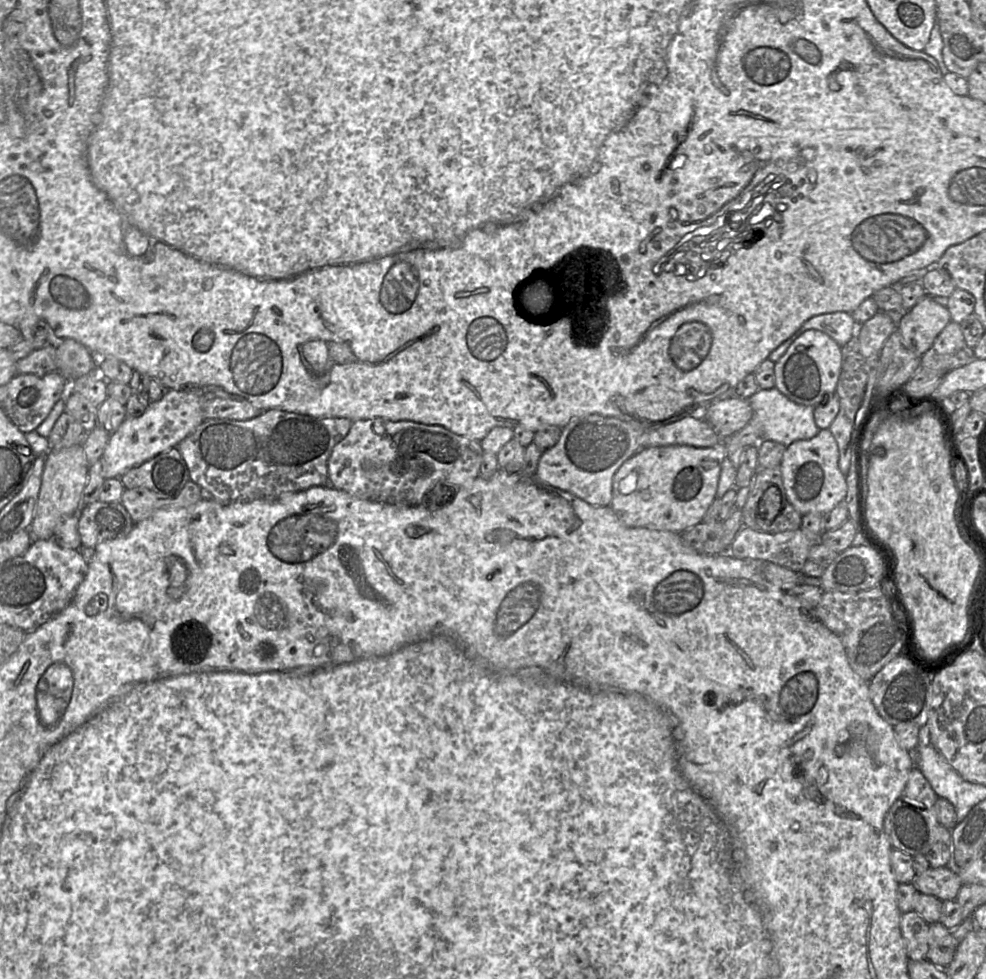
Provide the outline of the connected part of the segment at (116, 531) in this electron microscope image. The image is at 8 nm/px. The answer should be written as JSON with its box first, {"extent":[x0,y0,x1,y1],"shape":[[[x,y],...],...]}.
{"extent":[78,501,134,549],"shape":[[[95,501],[78,513],[81,546],[94,549],[104,541],[127,535],[134,522],[121,502]]]}

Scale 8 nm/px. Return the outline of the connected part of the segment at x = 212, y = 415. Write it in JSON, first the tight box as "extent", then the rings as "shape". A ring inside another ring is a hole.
{"extent":[204,389,262,420],"shape":[[[210,389],[204,392],[205,419],[248,420],[262,411],[246,400],[232,398],[222,389]]]}

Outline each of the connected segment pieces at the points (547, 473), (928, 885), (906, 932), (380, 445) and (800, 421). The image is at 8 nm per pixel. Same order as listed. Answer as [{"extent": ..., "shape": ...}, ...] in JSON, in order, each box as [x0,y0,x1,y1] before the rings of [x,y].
[{"extent":[534,414,645,506],"shape":[[[592,414],[579,417],[562,427],[558,442],[542,451],[534,477],[554,488],[567,491],[594,506],[610,506],[613,477],[621,465],[641,448],[641,436],[645,429],[635,423],[616,417]]]},{"extent":[912,866,963,901],"shape":[[[949,866],[928,868],[915,876],[912,884],[919,893],[932,895],[941,901],[955,900],[963,883]]]},{"extent":[900,911,929,960],"shape":[[[915,911],[902,913],[900,930],[909,960],[927,960],[929,924]]]},{"extent":[328,418,483,506],"shape":[[[373,418],[373,419],[367,419],[367,420],[358,420],[352,422],[351,428],[347,434],[346,437],[344,437],[339,443],[335,445],[333,448],[330,457],[328,459],[328,485],[331,486],[337,490],[342,490],[344,492],[347,492],[348,494],[352,496],[356,496],[360,499],[365,499],[365,500],[370,500],[370,501],[377,501],[377,502],[382,502],[382,503],[391,503],[391,504],[397,504],[397,505],[405,505],[405,506],[414,506],[414,505],[422,505],[422,504],[427,504],[430,505],[429,503],[425,503],[428,500],[428,494],[436,487],[436,486],[453,486],[453,487],[464,487],[467,484],[469,484],[471,481],[474,481],[477,477],[479,477],[479,469],[482,461],[482,454],[483,454],[483,449],[481,448],[480,441],[475,441],[475,440],[470,440],[464,436],[455,434],[451,432],[450,430],[446,429],[443,426],[439,425],[428,425],[428,424],[423,424],[419,422],[414,422],[414,421],[391,421],[387,419],[382,419],[382,418]]]},{"extent":[748,387,820,447],"shape":[[[775,387],[758,389],[748,401],[753,409],[749,424],[758,428],[761,439],[779,442],[787,447],[794,441],[813,438],[820,430],[814,420],[814,407],[791,401]]]}]

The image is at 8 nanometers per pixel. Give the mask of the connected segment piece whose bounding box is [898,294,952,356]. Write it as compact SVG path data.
M926 294L908 312L899 325L904 345L917 356L929 350L936 337L952 321L948 307L937 303Z

